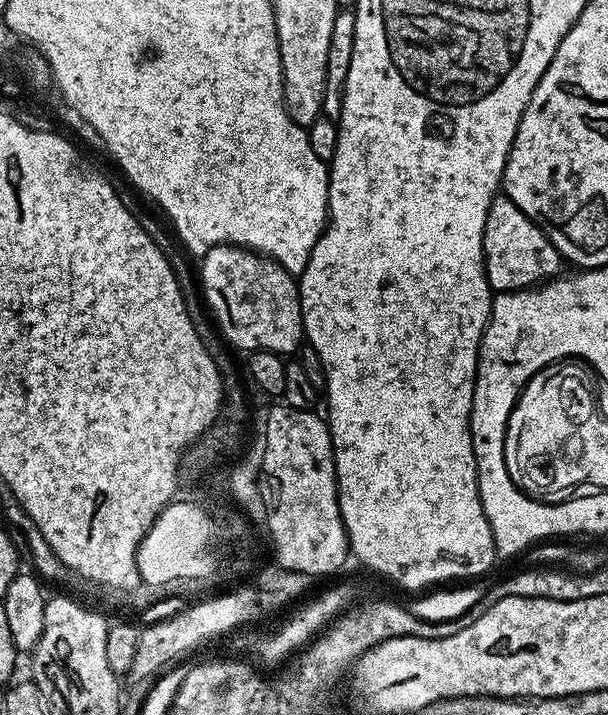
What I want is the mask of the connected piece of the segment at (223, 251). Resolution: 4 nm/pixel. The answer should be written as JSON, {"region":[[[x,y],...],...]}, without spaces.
{"region":[[[223,244],[211,248],[199,264],[198,284],[202,289],[203,303],[210,309],[214,320],[216,315],[215,323],[218,325],[219,334],[233,349],[244,348],[245,353],[289,354],[288,352],[295,353],[301,347],[305,334],[300,305],[300,286],[297,277],[291,276],[277,260],[271,256],[262,256],[251,248],[239,248],[237,244]]]}

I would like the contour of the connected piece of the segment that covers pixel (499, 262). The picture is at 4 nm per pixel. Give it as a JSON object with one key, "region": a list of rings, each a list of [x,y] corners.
{"region":[[[498,194],[490,202],[484,227],[484,269],[488,275],[488,287],[493,293],[520,292],[524,288],[539,286],[553,279],[561,271],[562,257],[540,229],[506,195]]]}

